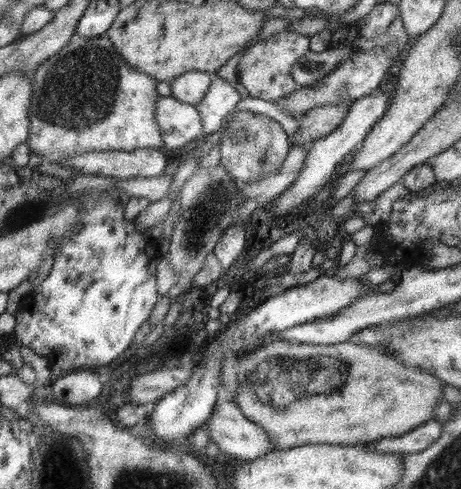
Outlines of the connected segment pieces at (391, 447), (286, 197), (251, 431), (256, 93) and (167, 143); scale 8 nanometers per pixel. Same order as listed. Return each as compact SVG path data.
M430 419L427 420L426 424L420 424L418 428L410 430L408 434L396 438L384 438L372 443L364 444L364 446L372 448L380 453L420 453L440 438L442 426L443 424L440 423L440 421Z
M378 88L370 95L353 100L347 115L334 132L328 133L326 136L311 141L306 145L307 155L303 169L296 176L296 180L274 200L273 214L276 217L290 214L301 204L308 202L315 194L318 194L324 188L326 182L330 182L334 172L342 163L344 156L354 153L358 146L364 142L372 127L380 120L380 117L384 116L386 99L391 97L391 95L391 93L388 94L388 91Z
M222 400L215 404L212 414L207 418L209 442L218 444L220 453L230 455L238 461L258 460L260 456L274 452L276 444L270 441L266 430L248 420L247 416L238 408L238 405L229 400Z
M286 29L274 34L268 40L260 40L247 47L238 63L238 82L246 88L250 97L273 102L290 97L301 88L290 74L292 65L310 51L309 42L310 37Z
M172 96L160 97L155 108L163 147L182 148L194 138L203 134L202 121L195 106L180 102Z

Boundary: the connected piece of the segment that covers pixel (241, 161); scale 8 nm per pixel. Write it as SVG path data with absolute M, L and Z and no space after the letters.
M238 110L230 113L225 120L219 132L220 160L231 178L238 182L251 182L280 168L292 148L280 123L261 113Z

